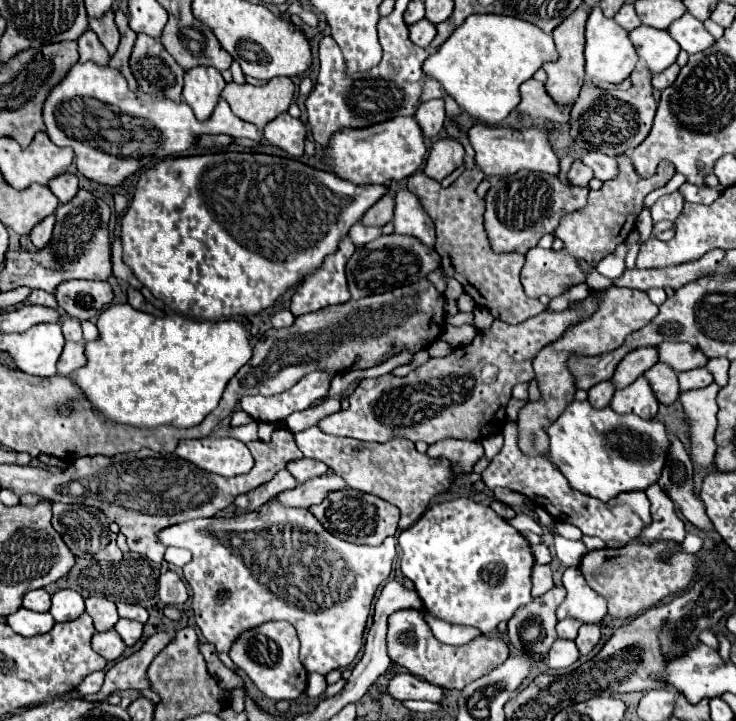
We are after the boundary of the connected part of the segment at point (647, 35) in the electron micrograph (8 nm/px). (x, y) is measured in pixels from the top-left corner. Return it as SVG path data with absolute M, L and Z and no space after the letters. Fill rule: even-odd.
M640 25L628 35L636 47L638 59L644 61L644 65L652 73L660 73L670 67L676 61L676 55L680 53L680 45L670 37L668 31Z

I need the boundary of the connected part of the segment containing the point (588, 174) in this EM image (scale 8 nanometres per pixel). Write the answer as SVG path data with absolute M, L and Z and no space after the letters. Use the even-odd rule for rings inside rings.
M574 161L568 171L568 179L572 181L572 185L586 185L592 177L594 177L592 169L588 165L584 165L582 161Z

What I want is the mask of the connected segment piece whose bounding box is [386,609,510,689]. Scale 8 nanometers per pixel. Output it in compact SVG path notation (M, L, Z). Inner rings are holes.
M402 609L392 613L388 617L386 639L388 639L388 655L396 665L406 667L412 675L422 677L424 681L442 685L446 689L464 689L468 683L472 683L472 679L478 679L480 675L484 675L484 671L492 671L492 667L498 667L500 663L504 663L504 659L510 653L508 645L502 639L498 637L492 639L484 635L460 647L444 645L432 635L430 625L426 623L422 611L416 611L416 609Z

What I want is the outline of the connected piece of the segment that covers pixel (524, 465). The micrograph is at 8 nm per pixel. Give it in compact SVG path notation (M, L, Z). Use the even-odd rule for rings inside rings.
M508 421L502 429L502 435L504 435L502 451L490 461L490 465L482 473L482 481L484 481L486 489L508 487L512 491L518 491L518 493L526 495L530 501L542 505L554 519L572 523L584 535L598 537L604 543L634 541L640 535L640 531L644 531L648 521L652 521L650 503L648 503L648 497L644 491L616 495L616 499L612 499L612 503L600 503L600 499L592 499L592 497L572 489L570 483L564 481L564 475L560 475L560 471L556 471L556 467L552 467L552 463L548 463L548 459L544 459L544 455L534 455L534 457L524 455L516 443L516 439L518 439L516 423Z

